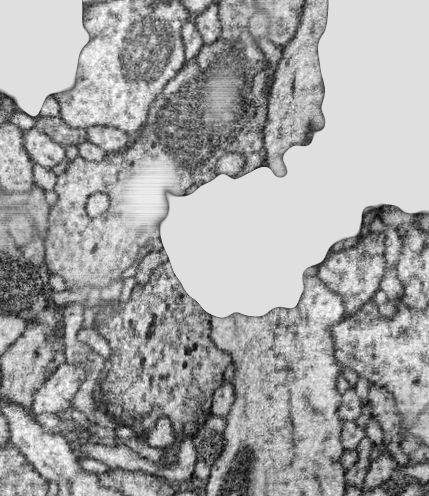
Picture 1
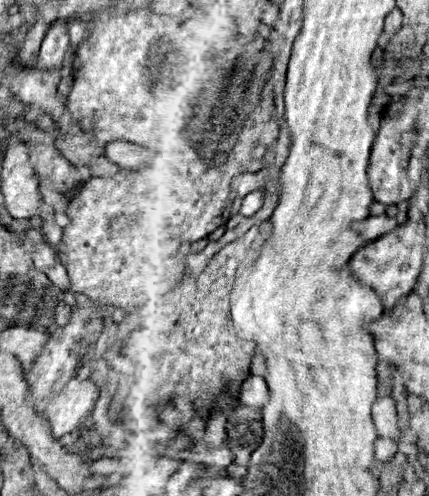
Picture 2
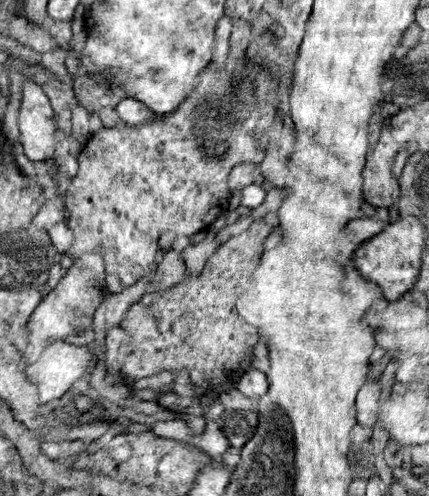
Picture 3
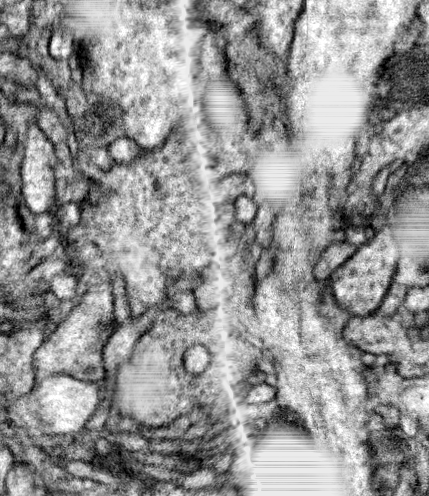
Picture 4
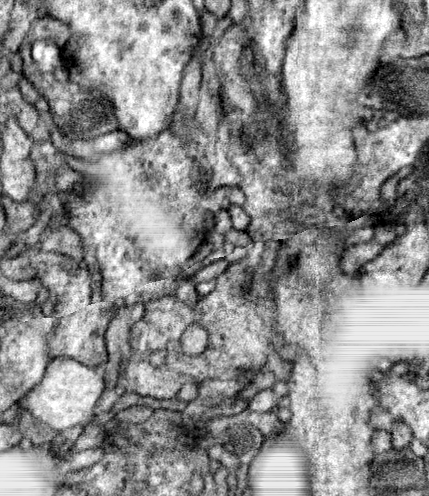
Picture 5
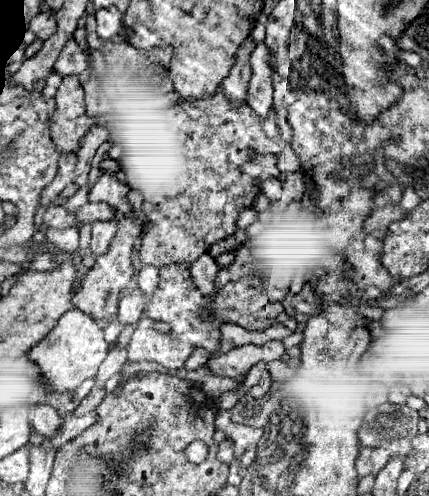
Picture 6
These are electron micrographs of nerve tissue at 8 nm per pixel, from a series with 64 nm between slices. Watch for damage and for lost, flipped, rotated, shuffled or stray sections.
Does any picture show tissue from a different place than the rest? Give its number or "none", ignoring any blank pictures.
none

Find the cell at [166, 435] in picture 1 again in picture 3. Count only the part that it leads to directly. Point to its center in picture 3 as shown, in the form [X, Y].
[183, 386]

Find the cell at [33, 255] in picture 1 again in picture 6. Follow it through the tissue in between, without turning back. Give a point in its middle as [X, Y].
[102, 234]

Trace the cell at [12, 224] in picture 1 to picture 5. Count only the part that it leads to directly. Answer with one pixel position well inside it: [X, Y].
[31, 266]

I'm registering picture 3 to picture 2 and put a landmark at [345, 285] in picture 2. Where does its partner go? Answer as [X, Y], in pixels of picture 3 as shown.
[351, 280]

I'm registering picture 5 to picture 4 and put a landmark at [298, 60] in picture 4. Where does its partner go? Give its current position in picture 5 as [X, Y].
[290, 76]

